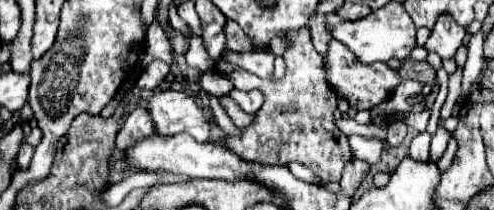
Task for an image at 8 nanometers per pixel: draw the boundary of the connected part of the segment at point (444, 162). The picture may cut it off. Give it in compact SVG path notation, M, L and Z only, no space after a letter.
M451 138L451 140L449 140L449 146L447 146L447 150L445 150L445 152L443 152L443 156L437 160L437 166L439 166L439 170L441 170L441 172L449 170L449 166L453 164L455 150L457 150L457 142L455 142L455 138Z

